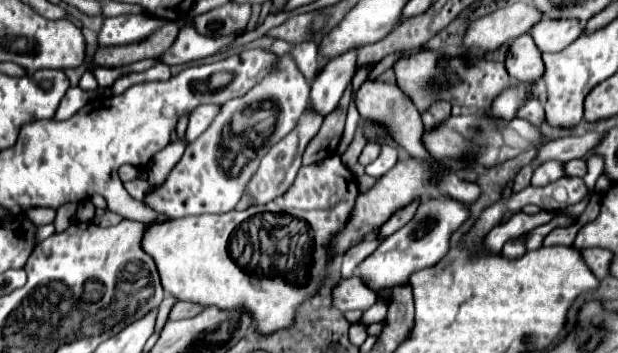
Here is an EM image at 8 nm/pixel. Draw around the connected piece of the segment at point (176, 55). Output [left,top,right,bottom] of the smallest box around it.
[157,17,235,65]

